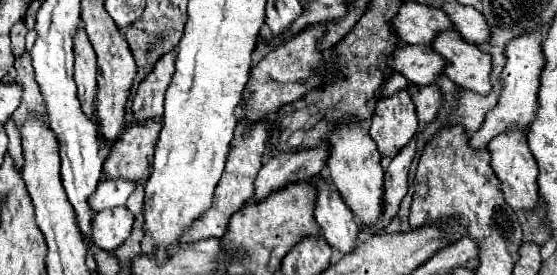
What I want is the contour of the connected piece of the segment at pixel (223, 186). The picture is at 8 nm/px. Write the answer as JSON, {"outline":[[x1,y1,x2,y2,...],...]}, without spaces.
{"outline":[[260,120,260,122,256,122,256,126,254,126,254,130,250,132,248,138,232,142,232,150,228,154,224,174,222,174,222,178,220,178,220,182,216,186,216,196,214,196,212,208,200,220,196,220,196,224,192,224,192,228,184,234,184,240,188,244,198,242,198,240,208,240,208,238,222,238,226,234,230,216,236,210,240,210,254,194,254,180,256,180,256,174,260,172,260,166,264,164,266,138,268,138,266,126,264,126,264,120]]}

